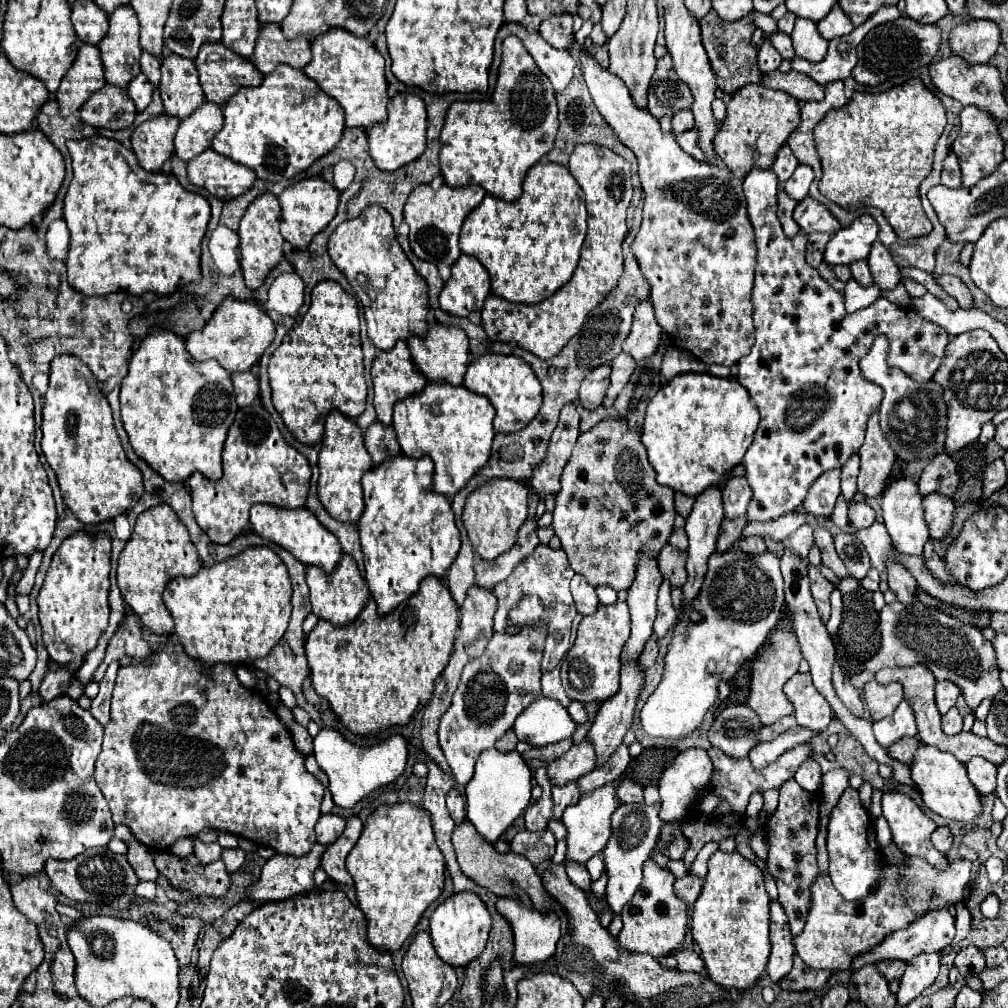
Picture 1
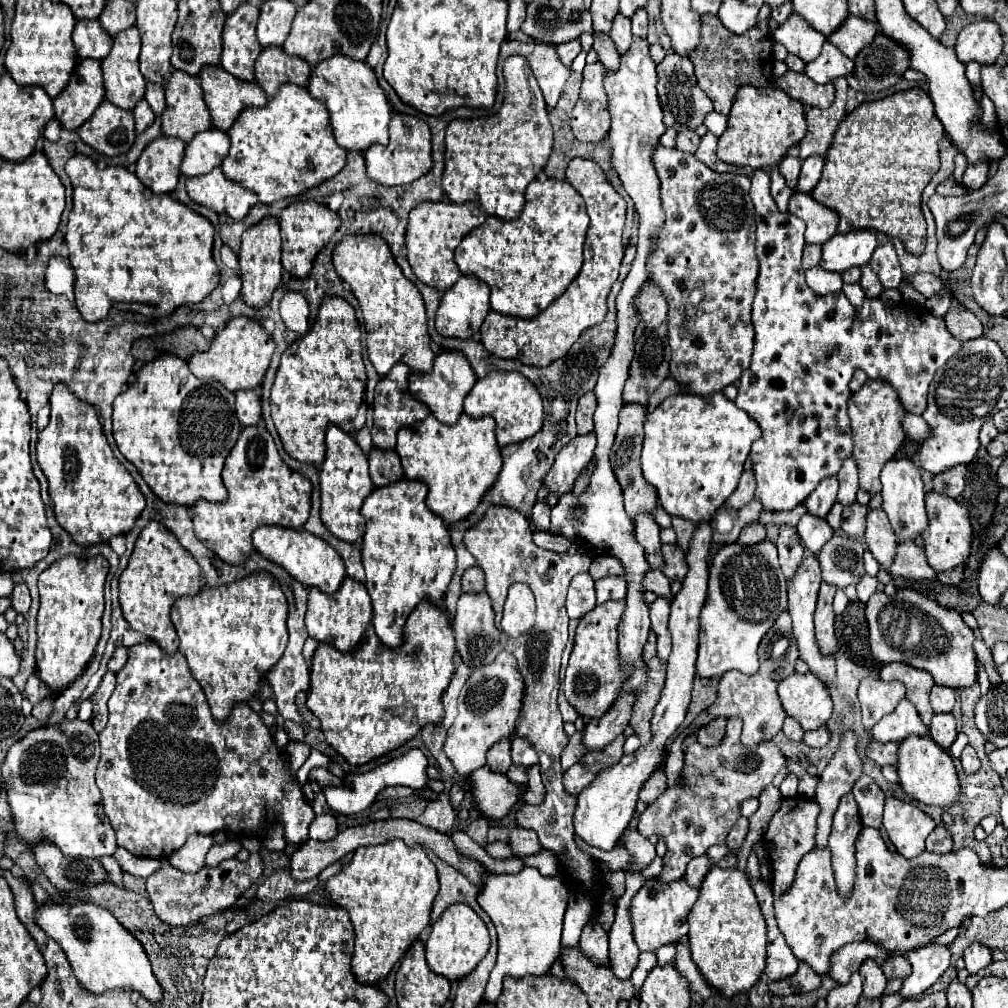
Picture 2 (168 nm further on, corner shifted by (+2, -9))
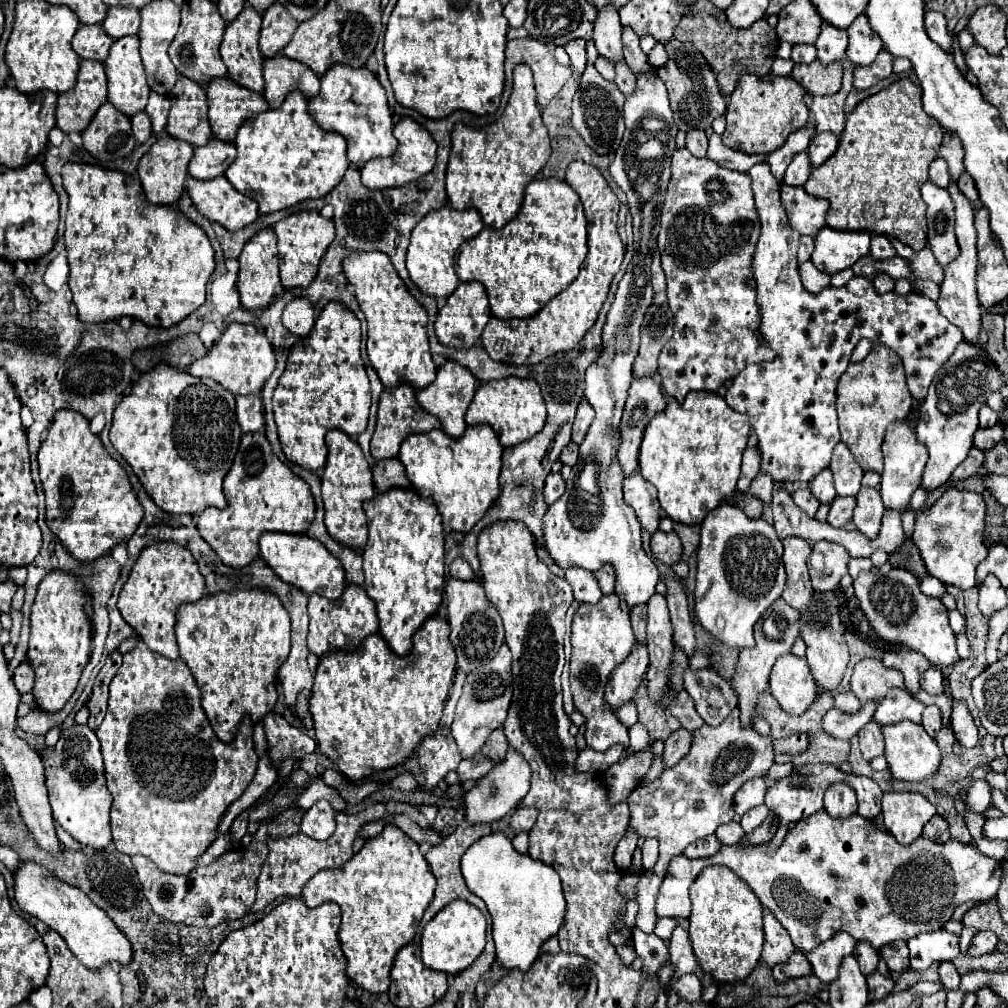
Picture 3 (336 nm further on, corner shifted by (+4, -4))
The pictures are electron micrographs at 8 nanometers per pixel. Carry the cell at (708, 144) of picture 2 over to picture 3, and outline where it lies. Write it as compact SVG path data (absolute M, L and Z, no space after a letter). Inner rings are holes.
M714 133L714 135L710 137L708 157L714 159L720 167L726 167L726 169L732 169L732 171L742 171L742 173L746 173L754 163L766 161L768 155L748 155L748 153L742 153L742 151L738 151L738 149L726 147L726 145L722 143L722 137Z

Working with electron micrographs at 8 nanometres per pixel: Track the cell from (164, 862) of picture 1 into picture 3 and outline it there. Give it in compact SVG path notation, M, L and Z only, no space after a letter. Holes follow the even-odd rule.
M262 823L256 835L252 837L252 843L246 849L238 847L234 851L228 851L214 863L206 867L198 867L188 875L164 873L156 869L156 865L144 855L132 855L130 859L142 883L144 895L148 897L156 915L172 923L184 923L194 927L216 927L228 921L242 919L254 905L256 881L268 857L266 839L268 839L268 831L266 831L266 825Z

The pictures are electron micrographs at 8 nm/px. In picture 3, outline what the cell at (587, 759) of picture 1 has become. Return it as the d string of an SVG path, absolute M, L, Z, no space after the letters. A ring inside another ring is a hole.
M634 643L630 655L612 671L606 685L606 701L612 709L618 709L622 703L630 701L642 683L642 677L648 669L648 645Z

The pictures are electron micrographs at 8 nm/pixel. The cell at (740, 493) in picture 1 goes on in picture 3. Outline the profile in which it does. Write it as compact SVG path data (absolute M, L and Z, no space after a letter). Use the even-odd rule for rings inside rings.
M746 447L744 451L744 459L742 459L742 471L740 471L740 479L738 479L738 491L744 493L750 487L750 481L760 473L760 451L758 447Z

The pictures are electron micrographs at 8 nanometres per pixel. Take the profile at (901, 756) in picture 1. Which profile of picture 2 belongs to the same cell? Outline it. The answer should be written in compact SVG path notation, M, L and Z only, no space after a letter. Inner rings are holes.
M870 742L868 756L878 766L896 766L896 762L898 762L898 744L896 742L888 742L888 744Z

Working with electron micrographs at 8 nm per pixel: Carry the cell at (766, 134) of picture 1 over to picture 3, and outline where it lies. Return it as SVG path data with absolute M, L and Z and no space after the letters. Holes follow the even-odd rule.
M750 75L740 77L738 87L730 95L730 103L726 109L726 131L722 135L724 145L744 151L744 153L772 153L784 145L788 135L808 123L808 105L806 91L792 77L780 75Z

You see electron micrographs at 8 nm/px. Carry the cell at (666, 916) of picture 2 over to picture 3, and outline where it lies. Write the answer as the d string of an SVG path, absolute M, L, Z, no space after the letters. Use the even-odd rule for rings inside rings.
M822 809L812 817L800 819L774 853L768 853L768 843L746 845L744 841L738 841L734 845L722 845L716 855L706 859L690 859L686 855L672 857L670 873L666 873L666 879L658 891L656 917L686 919L690 915L688 889L694 883L694 877L708 865L726 865L738 873L760 897L762 905L782 923L796 949L802 953L812 951L816 945L840 931L850 933L858 941L870 941L874 949L900 939L908 941L924 931L936 931L944 927L960 903L990 901L996 897L996 889L1004 873L1002 861L984 857L974 845L964 845L954 839L940 845L922 835L910 845L900 845L888 831L878 829L874 821L868 821L856 813L846 819L834 819Z

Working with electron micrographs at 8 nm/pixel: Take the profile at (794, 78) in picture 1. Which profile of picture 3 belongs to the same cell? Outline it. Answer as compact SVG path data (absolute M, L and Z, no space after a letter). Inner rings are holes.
M818 59L808 65L794 65L792 77L810 93L810 95L834 95L842 87L842 61L824 65Z

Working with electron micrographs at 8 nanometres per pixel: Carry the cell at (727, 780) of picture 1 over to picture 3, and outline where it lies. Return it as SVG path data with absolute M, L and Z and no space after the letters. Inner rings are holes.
M732 709L732 713L728 713L728 717L724 719L722 725L718 727L700 727L694 731L694 739L692 739L692 747L690 751L672 767L662 771L662 775L652 781L650 785L640 783L632 795L628 797L628 805L630 805L630 823L636 829L636 833L644 839L648 837L656 837L660 841L660 857L658 863L650 869L644 871L638 879L638 895L636 901L640 905L640 911L636 915L636 927L642 929L644 933L652 933L654 931L654 923L656 923L656 895L658 895L658 887L664 879L664 873L668 871L668 863L674 855L684 853L684 849L698 841L704 839L708 835L712 835L720 825L728 823L734 819L734 793L748 781L754 777L764 777L770 769L770 765L774 763L774 749L772 749L772 737L770 735L760 735L750 727L742 727L740 721L740 709Z

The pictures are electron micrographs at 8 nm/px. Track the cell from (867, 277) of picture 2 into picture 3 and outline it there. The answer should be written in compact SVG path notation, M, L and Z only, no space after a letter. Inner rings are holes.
M880 275L880 277L874 277L872 279L872 283L874 283L874 287L878 289L878 293L888 293L888 291L892 291L894 289L894 279L890 277L890 275Z

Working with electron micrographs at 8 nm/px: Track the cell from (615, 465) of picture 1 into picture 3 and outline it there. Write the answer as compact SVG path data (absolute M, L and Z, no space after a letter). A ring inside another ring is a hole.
M654 377L634 379L630 385L630 397L624 407L620 433L622 445L618 451L618 461L624 473L634 473L638 469L638 449L644 437L646 425L652 417L668 405L668 399L662 393L662 385Z

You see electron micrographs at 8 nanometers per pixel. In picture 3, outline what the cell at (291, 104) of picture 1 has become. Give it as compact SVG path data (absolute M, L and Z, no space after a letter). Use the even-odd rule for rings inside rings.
M292 91L280 109L270 109L266 113L260 113L246 121L234 141L238 149L236 161L228 167L226 179L232 183L236 191L240 191L246 197L252 197L258 203L258 213L274 213L286 207L292 207L306 199L320 199L326 193L330 193L344 177L348 169L346 159L346 141L344 137L336 133L324 133L322 129L316 129L316 121L312 121L312 115L308 113L308 101L300 91Z

